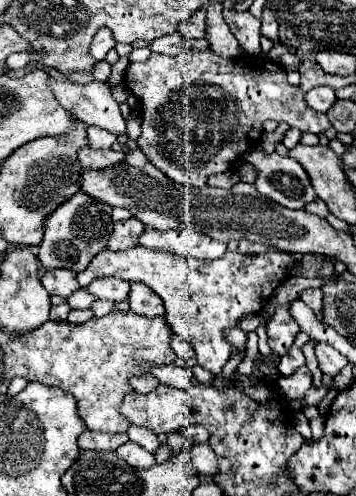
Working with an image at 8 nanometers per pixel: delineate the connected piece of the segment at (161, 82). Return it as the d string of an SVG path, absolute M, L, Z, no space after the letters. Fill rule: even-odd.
M183 50L181 54L177 54L177 58L173 56L163 56L163 54L151 54L149 60L145 62L135 62L135 64L129 64L127 68L127 74L125 74L125 82L123 82L141 102L141 126L143 126L143 132L141 136L137 138L137 144L139 144L139 150L147 156L147 160L159 168L165 176L169 176L173 182L179 182L179 184L185 184L185 186L205 186L207 184L207 176L211 174L217 174L217 172L225 172L229 170L235 160L239 156L243 156L245 152L249 152L261 138L261 132L263 132L263 122L265 120L275 120L275 122L287 122L289 126L293 128L299 128L301 132L313 132L313 134L319 134L319 132L325 132L327 128L331 128L331 122L327 120L325 114L321 112L315 112L313 108L309 108L305 104L305 92L299 88L299 86L291 86L287 82L287 76L285 76L285 70L279 66L279 72L275 72L275 76L271 76L271 72L267 72L267 68L259 68L259 58L255 56L243 56L243 58L221 58L217 54L213 54L211 50Z

